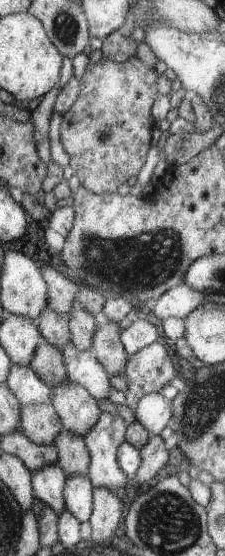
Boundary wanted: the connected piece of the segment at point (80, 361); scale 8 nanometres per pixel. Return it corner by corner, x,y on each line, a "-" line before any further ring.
72,343
62,351
68,381
84,387
97,400
109,399
111,376
89,351
78,350

